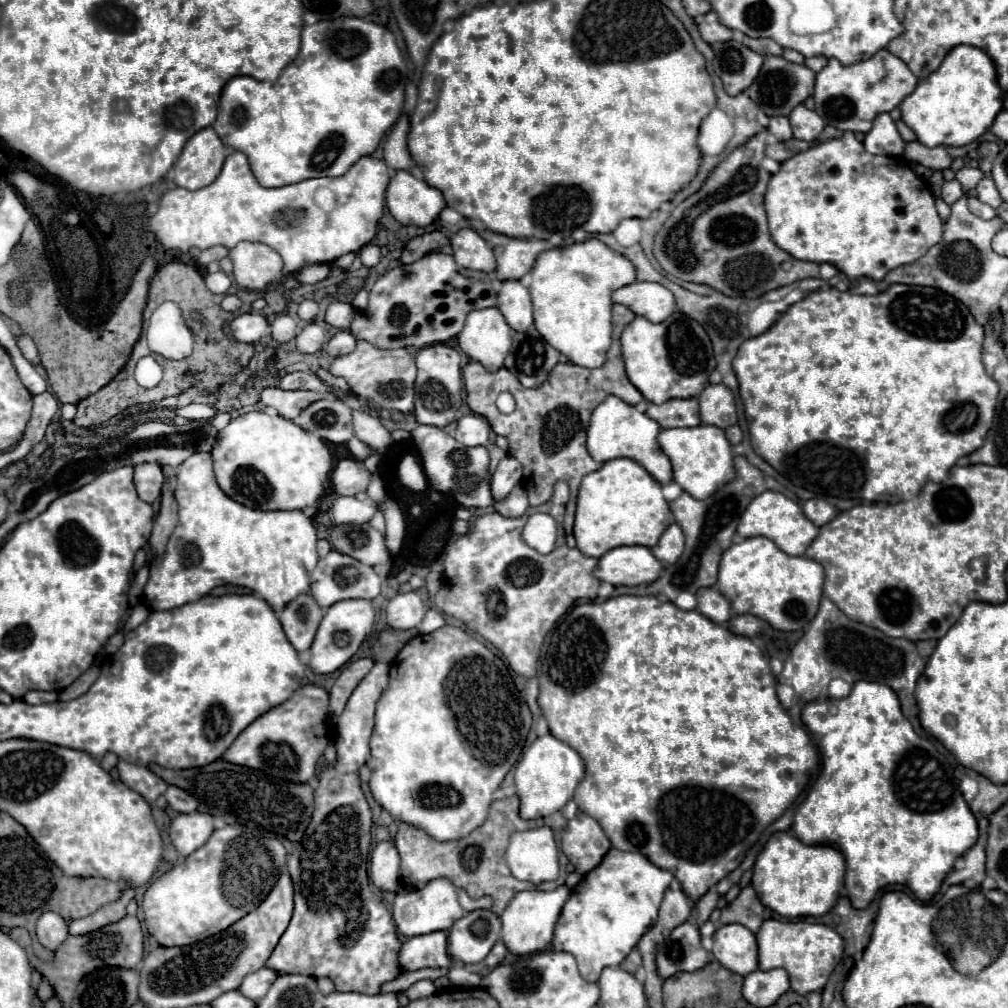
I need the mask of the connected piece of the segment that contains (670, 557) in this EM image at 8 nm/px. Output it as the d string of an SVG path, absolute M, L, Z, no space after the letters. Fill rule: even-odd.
M671 523L661 535L659 543L653 547L653 555L663 563L675 563L683 553L683 543L685 543L685 537L681 527L677 523Z

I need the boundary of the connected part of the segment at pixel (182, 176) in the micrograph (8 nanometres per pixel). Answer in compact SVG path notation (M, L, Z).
M213 127L197 131L183 147L179 161L173 165L175 185L195 191L211 185L225 161L227 149L215 135Z

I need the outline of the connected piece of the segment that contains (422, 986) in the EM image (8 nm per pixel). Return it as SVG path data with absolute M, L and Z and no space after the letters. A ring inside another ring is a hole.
M419 981L415 985L411 985L409 989L403 991L403 995L409 999L409 1001L415 1001L415 999L423 999L423 997L429 997L429 995L435 995L437 993L437 987L433 981Z

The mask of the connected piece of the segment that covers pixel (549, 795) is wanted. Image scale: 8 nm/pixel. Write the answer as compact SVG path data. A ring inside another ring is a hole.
M553 735L539 737L515 765L515 785L517 795L521 799L519 815L521 819L539 819L547 817L565 807L565 803L573 797L575 787L585 775L585 765L579 753L567 743L559 741Z

